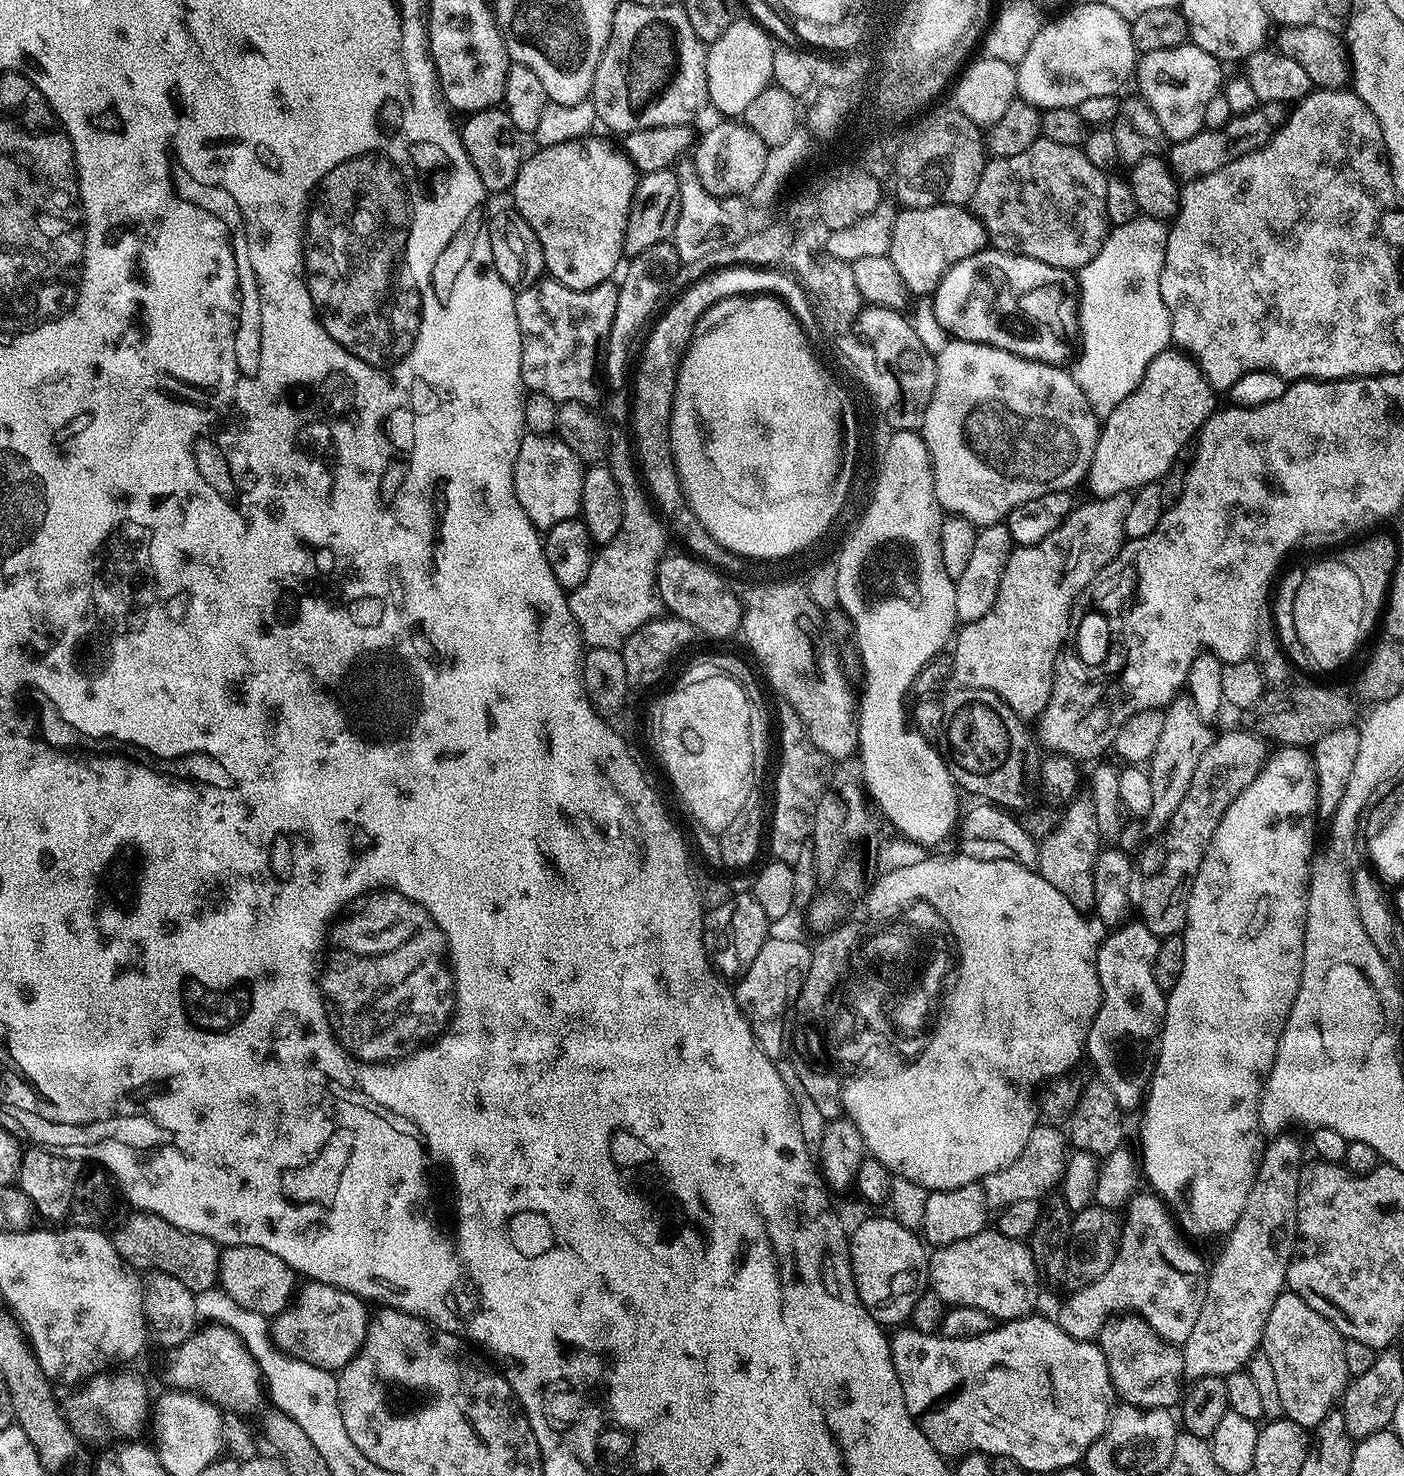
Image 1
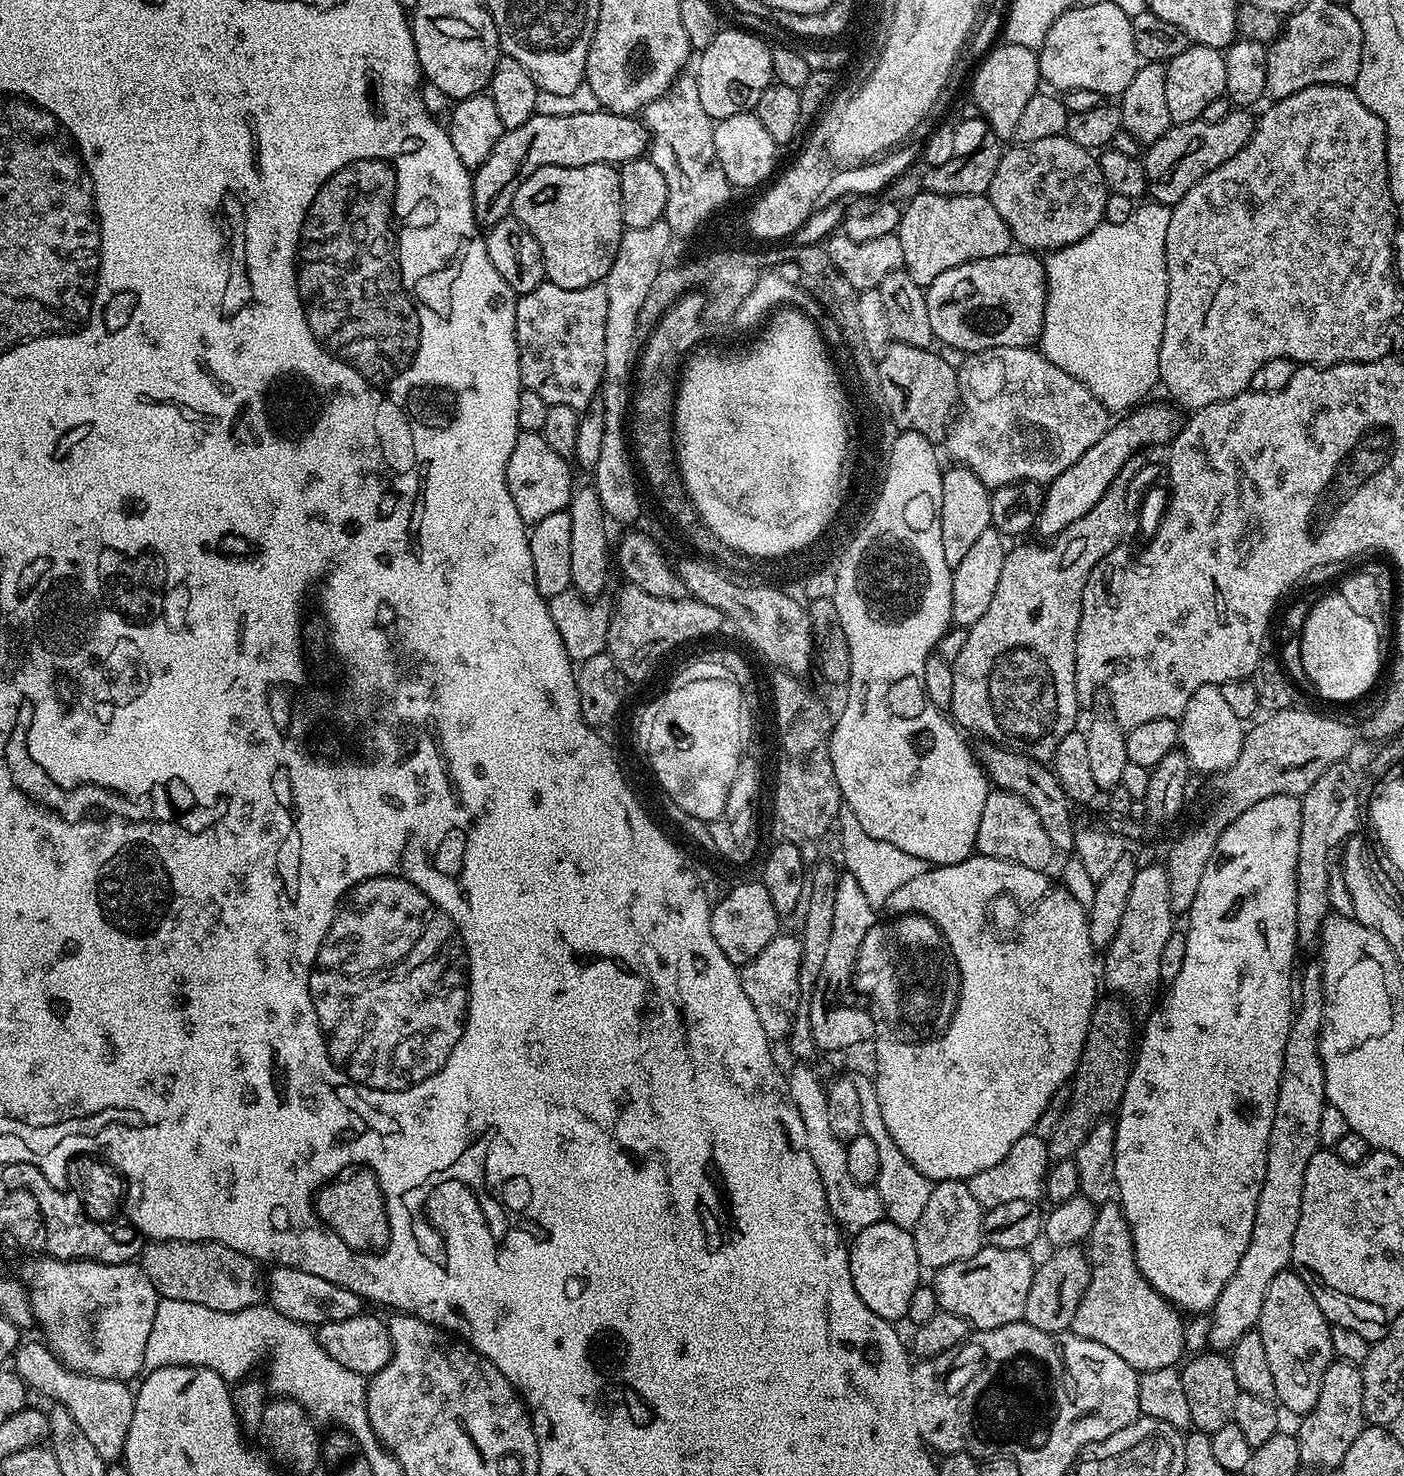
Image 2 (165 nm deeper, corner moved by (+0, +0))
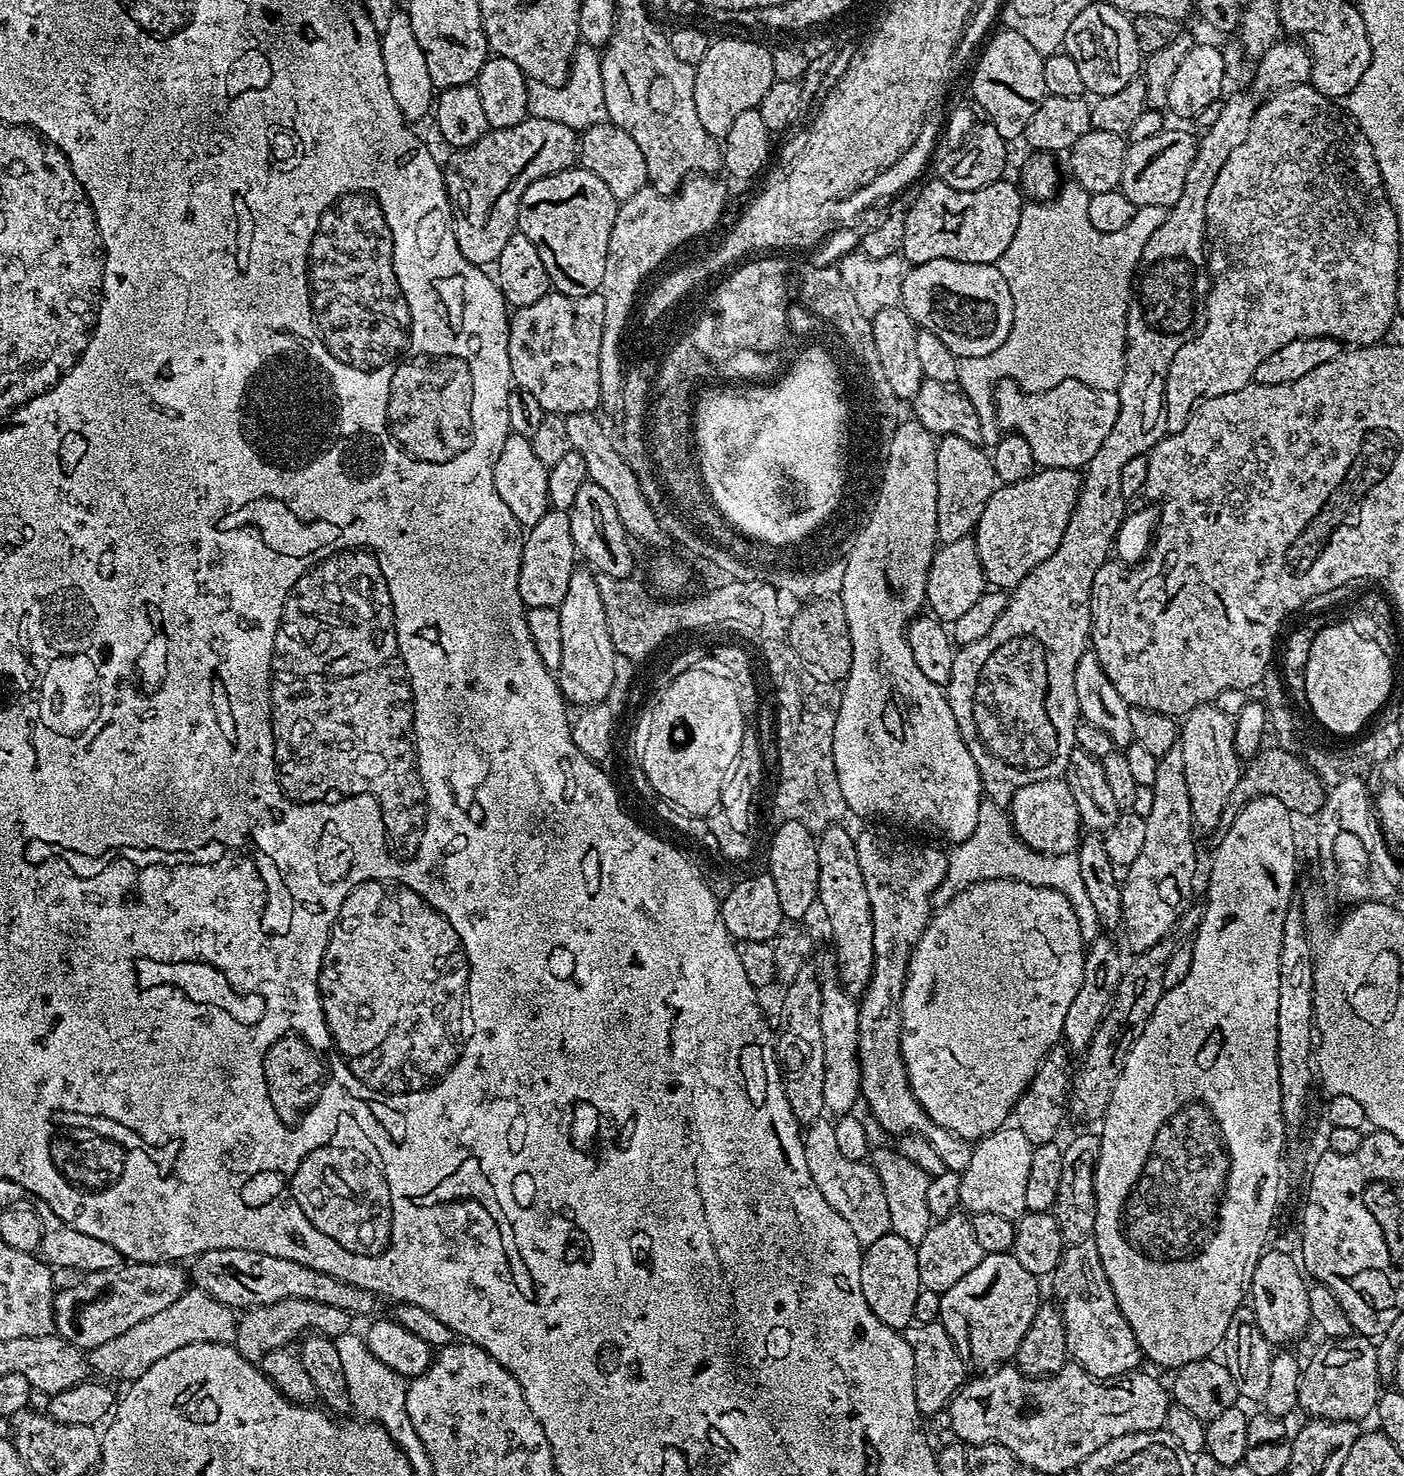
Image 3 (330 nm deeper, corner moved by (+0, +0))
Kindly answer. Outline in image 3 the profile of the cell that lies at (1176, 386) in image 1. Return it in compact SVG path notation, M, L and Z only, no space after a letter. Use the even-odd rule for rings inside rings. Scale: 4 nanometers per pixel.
M1040 468L1022 482L997 487L990 502L986 502L986 510L982 510L974 533L984 579L989 585L1000 590L1015 588L1030 570L1058 550L1070 514L1076 509L1081 487L1081 473L1074 468Z

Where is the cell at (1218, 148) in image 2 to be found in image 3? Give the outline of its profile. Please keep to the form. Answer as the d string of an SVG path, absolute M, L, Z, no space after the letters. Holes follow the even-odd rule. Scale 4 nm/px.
M1172 126L1154 134L1154 138L1129 143L1119 191L1124 192L1137 208L1171 208L1178 198L1182 198L1182 186L1186 186L1186 172L1190 170L1190 162L1194 162L1197 143L1195 135L1192 137Z

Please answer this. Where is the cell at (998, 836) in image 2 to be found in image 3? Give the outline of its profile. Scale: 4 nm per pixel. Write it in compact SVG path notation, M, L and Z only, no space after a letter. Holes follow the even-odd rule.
M1063 778L1022 786L1010 801L1010 819L1017 838L1042 854L1073 854L1078 847L1078 837L1082 832L1080 815L1074 794L1070 794L1070 786Z

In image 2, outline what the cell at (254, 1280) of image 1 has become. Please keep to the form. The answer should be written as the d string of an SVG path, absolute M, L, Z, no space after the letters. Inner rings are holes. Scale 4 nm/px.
M276 1266L266 1276L266 1300L278 1314L290 1318L299 1324L319 1326L332 1320L354 1318L365 1311L365 1301L360 1299L354 1290L346 1290L346 1286L338 1286L334 1282L326 1282L326 1278L318 1278L318 1274L306 1274L306 1270Z

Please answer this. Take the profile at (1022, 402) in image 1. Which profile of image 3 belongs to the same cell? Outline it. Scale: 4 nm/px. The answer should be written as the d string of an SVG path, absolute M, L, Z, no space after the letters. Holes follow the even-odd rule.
M1001 380L994 389L996 423L1005 433L1020 436L1030 446L1040 468L1083 469L1098 454L1098 446L1106 442L1106 434L1114 430L1114 422L1120 413L1120 393L1110 390L1094 390L1086 382L1067 380L1058 382L1045 392L1024 392L1013 380Z

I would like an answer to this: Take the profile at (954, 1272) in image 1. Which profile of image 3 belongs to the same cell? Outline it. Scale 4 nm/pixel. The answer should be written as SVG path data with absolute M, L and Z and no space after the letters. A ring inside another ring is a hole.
M1011 1252L1002 1254L985 1254L982 1262L970 1270L970 1274L964 1275L960 1281L954 1282L950 1290L940 1293L940 1325L950 1334L958 1354L976 1370L991 1370L997 1366L1004 1366L1015 1357L1018 1346L1030 1330L1030 1322L1034 1322L1034 1314L1040 1308L1041 1281L1025 1270L1014 1258Z

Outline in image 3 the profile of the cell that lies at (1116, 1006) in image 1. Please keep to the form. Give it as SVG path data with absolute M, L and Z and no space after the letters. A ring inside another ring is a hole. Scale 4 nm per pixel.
M1179 746L1171 748L1165 756L1159 757L1158 778L1154 778L1154 806L1150 814L1144 817L1146 824L1146 839L1142 852L1132 865L1126 868L1122 876L1120 893L1124 922L1122 932L1128 935L1128 944L1133 953L1150 950L1158 942L1169 939L1171 928L1175 929L1184 914L1186 902L1196 888L1196 844L1192 841L1194 825L1192 822L1192 807L1190 806L1190 790L1186 790L1186 770L1182 764L1182 750Z

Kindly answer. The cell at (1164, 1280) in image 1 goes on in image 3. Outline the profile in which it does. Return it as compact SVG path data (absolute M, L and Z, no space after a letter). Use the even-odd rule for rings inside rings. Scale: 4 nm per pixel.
M1089 1238L1077 1244L1067 1245L1064 1249L1064 1257L1060 1259L1060 1264L1050 1277L1050 1283L1052 1283L1053 1290L1056 1291L1055 1303L1064 1314L1068 1355L1075 1363L1087 1370L1096 1380L1115 1380L1141 1367L1140 1343L1134 1330L1130 1328L1130 1322L1126 1322L1118 1306L1114 1290L1100 1261L1095 1239Z

